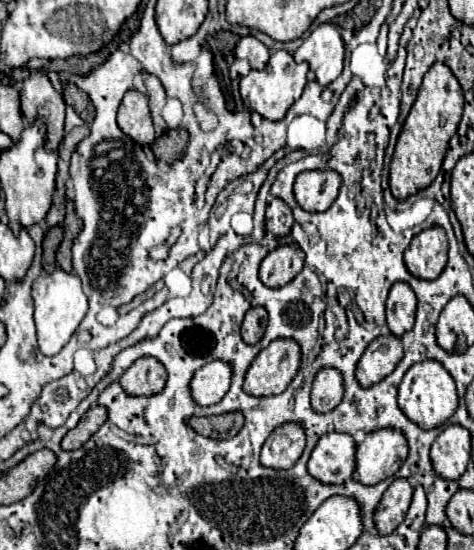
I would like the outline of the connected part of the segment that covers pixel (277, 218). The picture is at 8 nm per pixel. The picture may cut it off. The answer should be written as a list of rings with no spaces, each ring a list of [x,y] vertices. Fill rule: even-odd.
[[[272,198],[266,208],[266,228],[274,236],[286,236],[292,224],[294,224],[294,218],[292,218],[290,206],[280,198]]]

